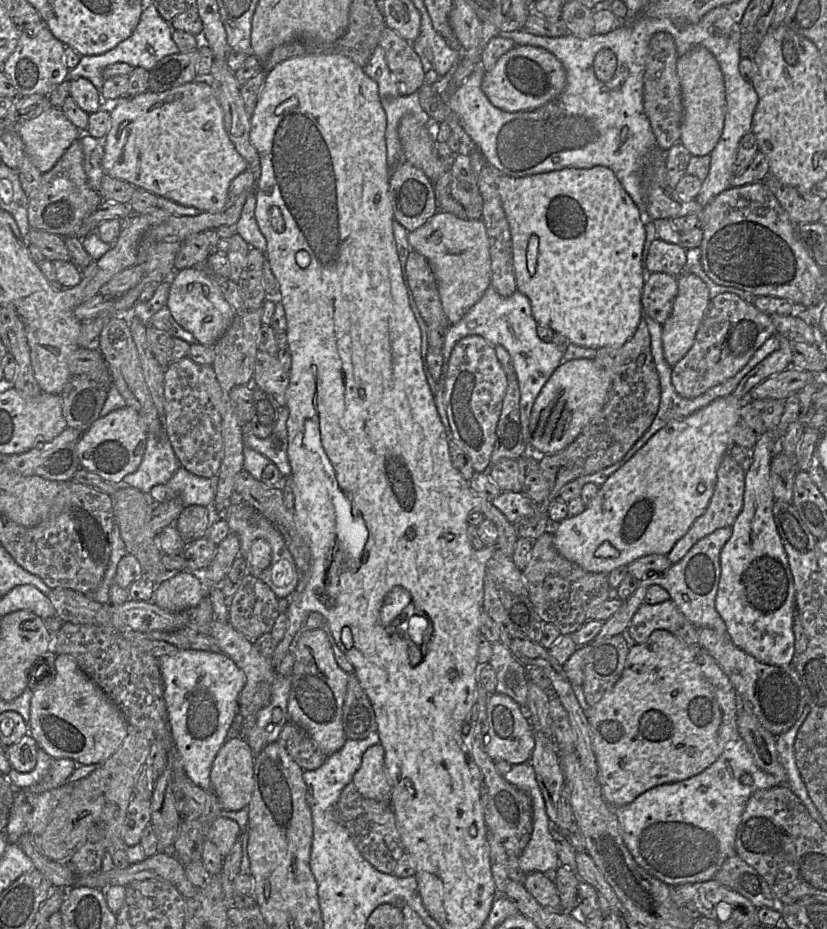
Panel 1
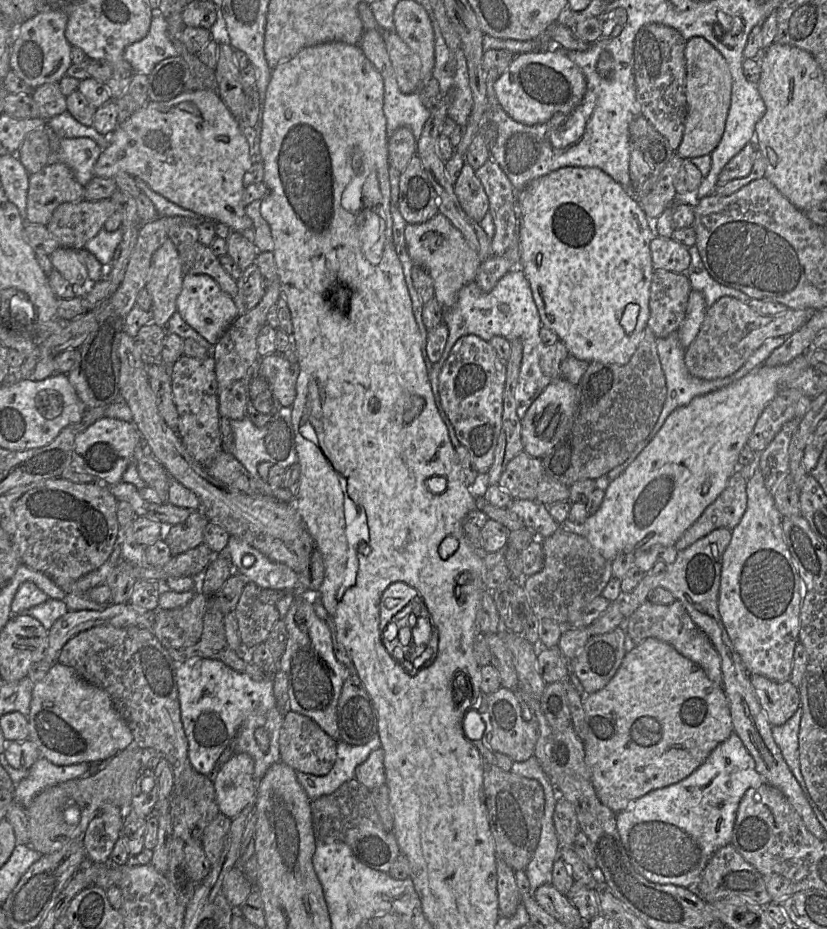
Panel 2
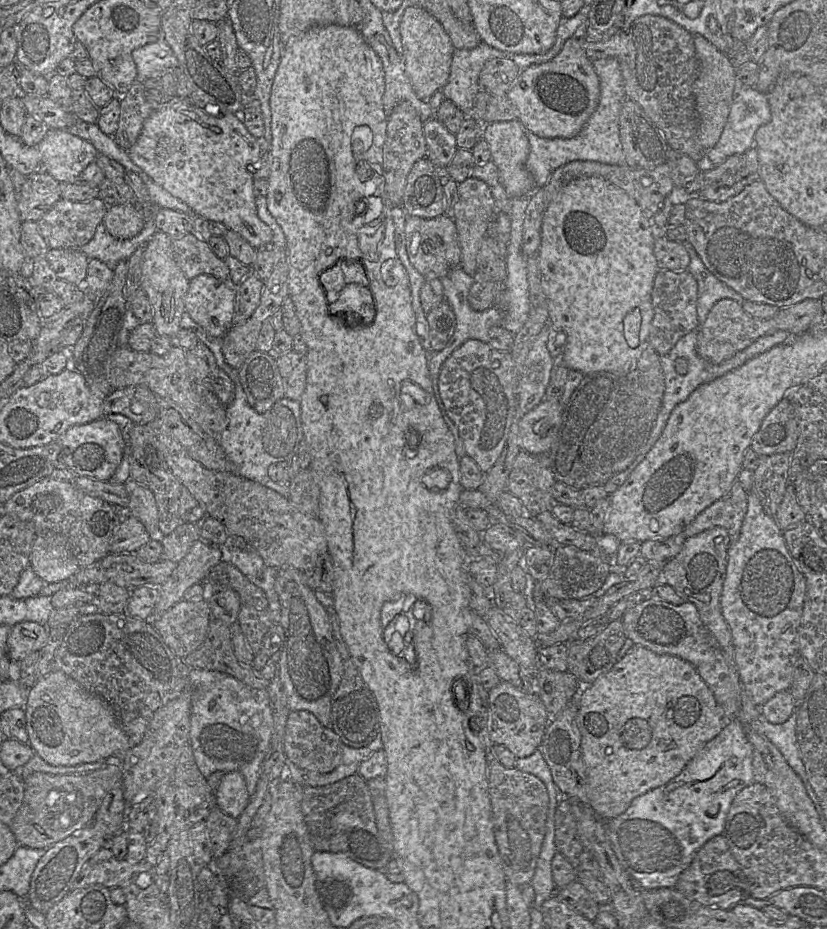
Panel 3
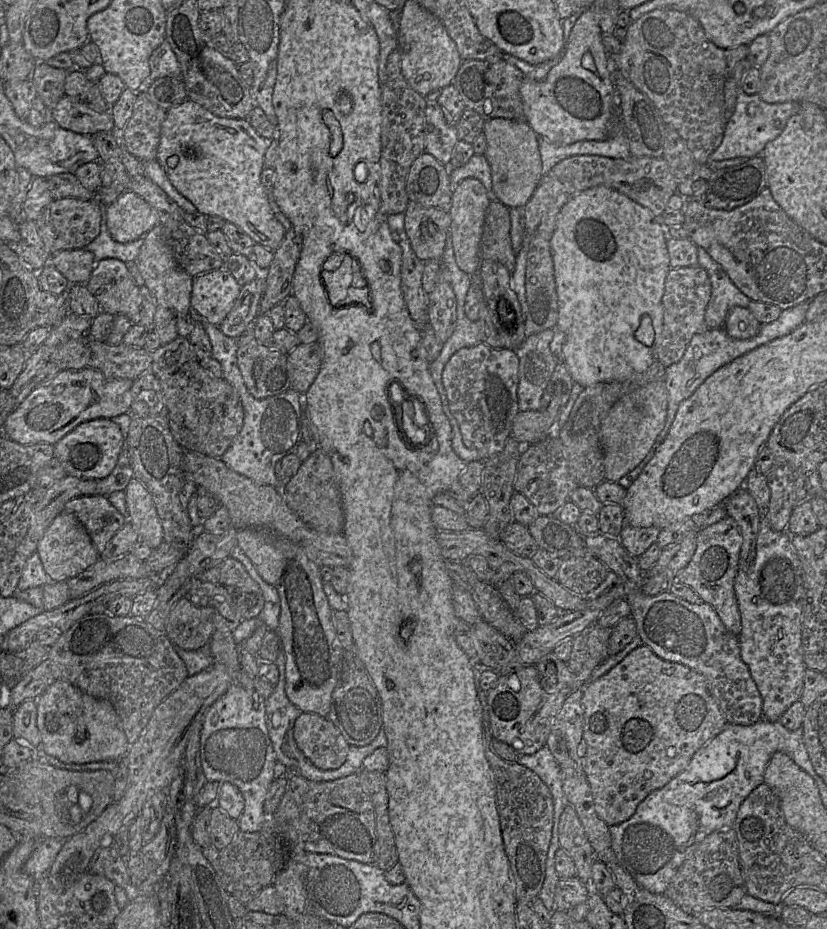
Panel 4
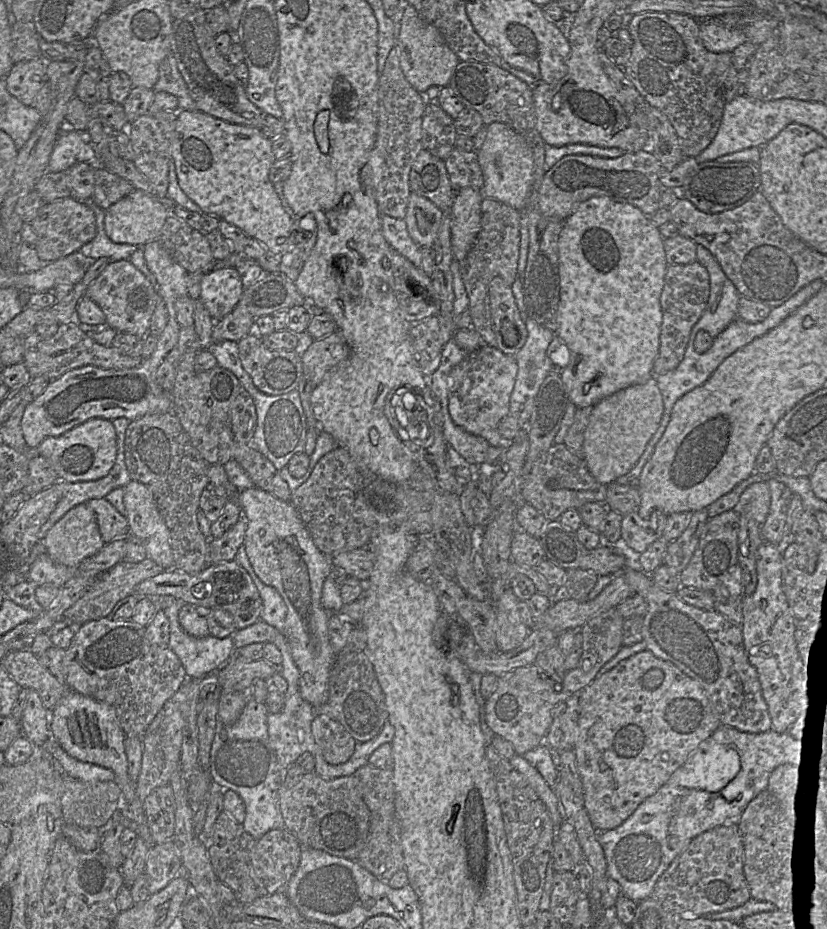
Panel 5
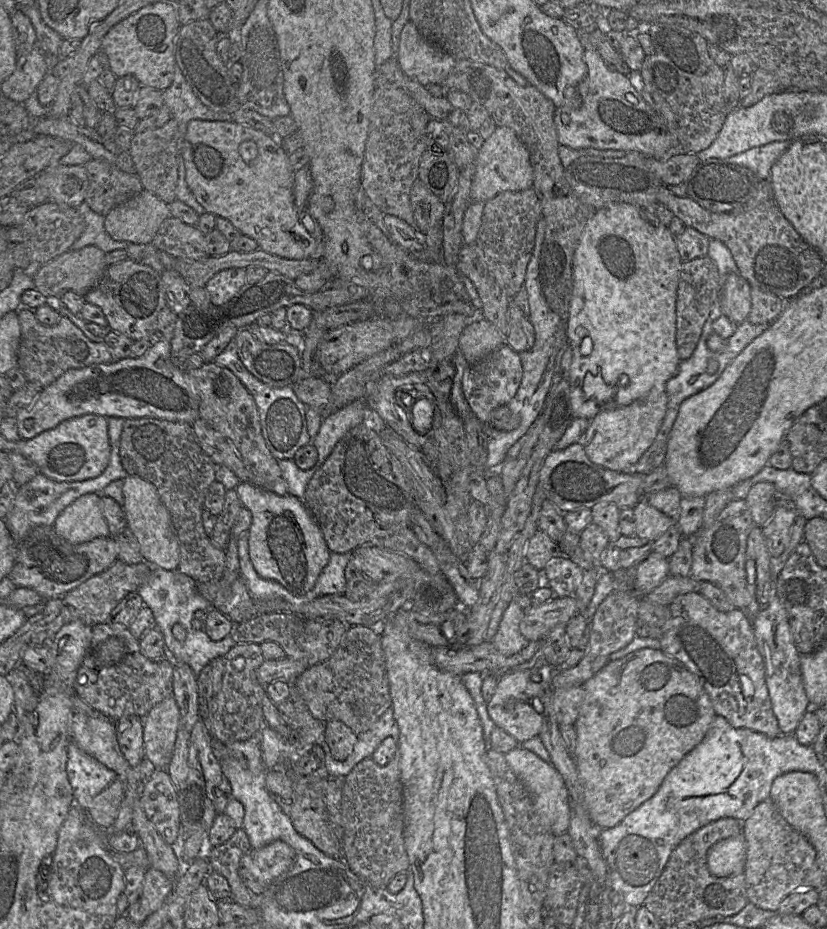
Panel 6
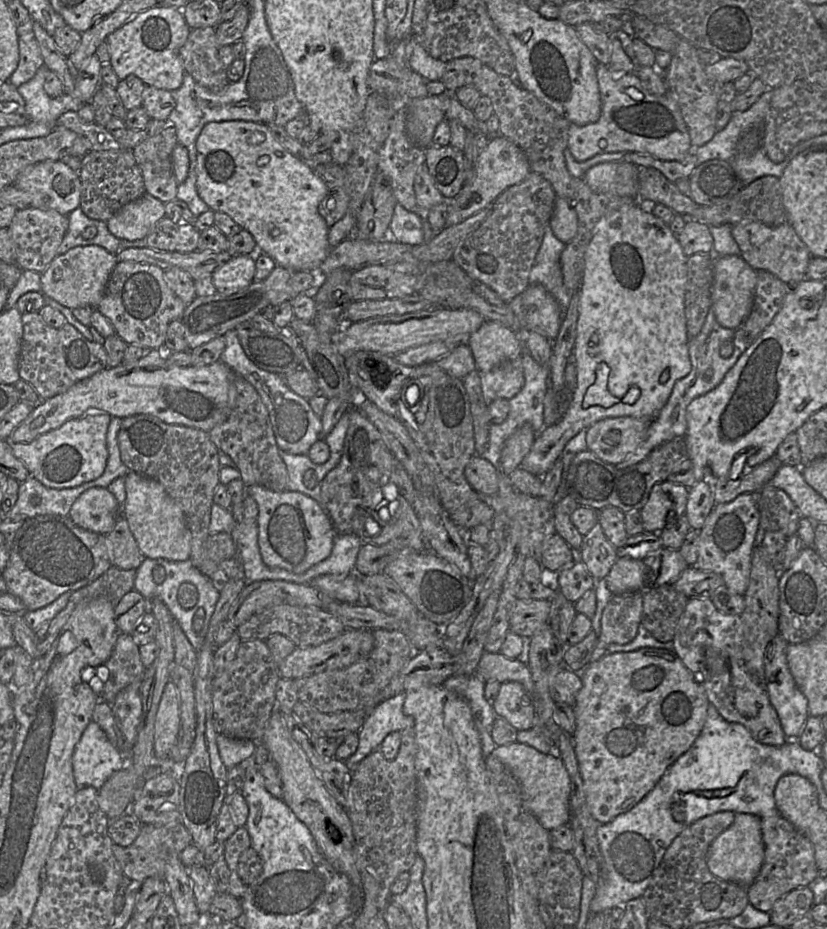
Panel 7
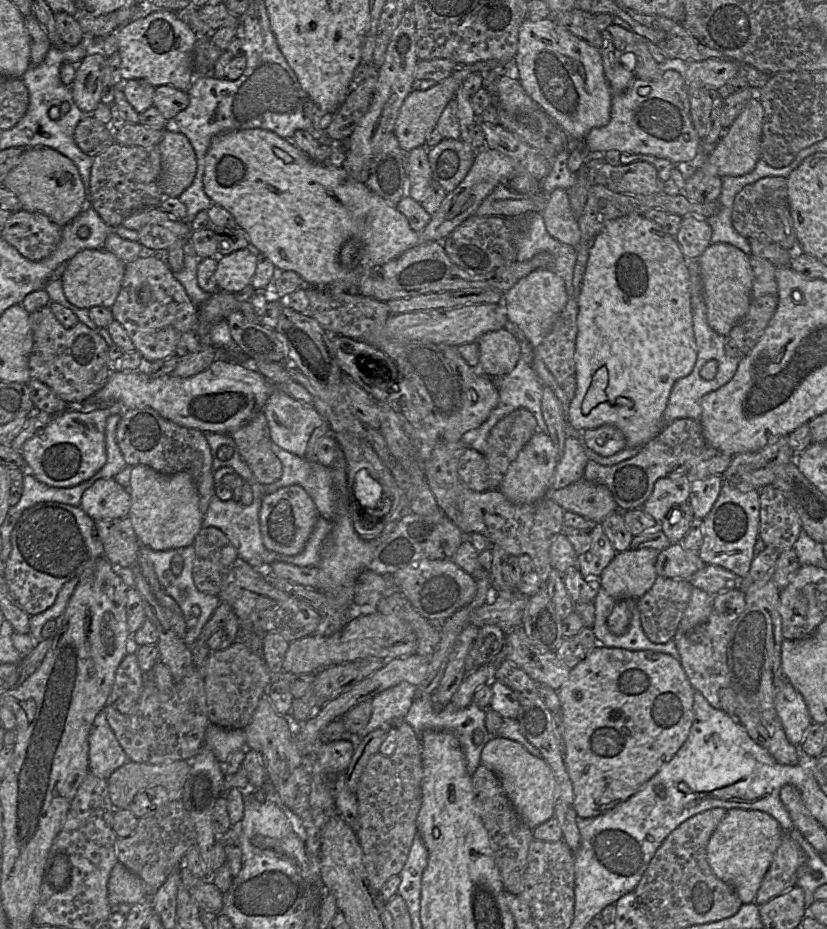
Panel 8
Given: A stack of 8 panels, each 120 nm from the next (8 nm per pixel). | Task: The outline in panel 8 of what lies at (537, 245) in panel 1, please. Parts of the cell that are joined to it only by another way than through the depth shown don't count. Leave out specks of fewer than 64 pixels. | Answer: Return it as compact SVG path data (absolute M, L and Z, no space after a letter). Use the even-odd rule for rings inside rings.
M630 214L622 216L606 223L602 231L595 237L594 244L589 252L589 259L586 266L586 271L583 279L583 286L578 300L578 333L576 339L576 382L577 388L573 399L569 402L567 421L569 425L578 432L584 432L587 429L596 429L603 425L613 425L620 429L624 434L627 447L643 447L652 439L654 439L663 429L663 415L667 407L669 396L674 383L687 375L689 375L697 360L697 349L693 332L693 311L691 304L690 292L690 271L689 260L682 253L681 247L676 238L668 234L661 225L647 219L640 214ZM601 366L606 366L608 370L608 386L606 395L608 401L600 403L594 407L589 414L582 413L583 399L592 383L593 375ZM618 397L626 397L633 402L632 407L617 404ZM537 431L511 463L500 485L500 491L514 504L531 504L542 500L550 489L557 463L556 445L548 433Z

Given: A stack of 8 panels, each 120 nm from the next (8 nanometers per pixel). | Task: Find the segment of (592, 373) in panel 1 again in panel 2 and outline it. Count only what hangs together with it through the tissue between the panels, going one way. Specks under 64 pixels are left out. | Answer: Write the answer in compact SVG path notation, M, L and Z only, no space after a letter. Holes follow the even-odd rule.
M563 377L552 380L535 399L521 420L524 452L534 458L543 458L570 430L576 412L577 385Z

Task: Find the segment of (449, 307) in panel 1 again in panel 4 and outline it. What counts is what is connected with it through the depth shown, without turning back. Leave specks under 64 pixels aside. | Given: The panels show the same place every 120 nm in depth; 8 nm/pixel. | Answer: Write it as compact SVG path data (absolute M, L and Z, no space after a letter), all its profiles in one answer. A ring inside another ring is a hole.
M409 202L404 227L415 255L422 261L441 260L450 230L449 212Z

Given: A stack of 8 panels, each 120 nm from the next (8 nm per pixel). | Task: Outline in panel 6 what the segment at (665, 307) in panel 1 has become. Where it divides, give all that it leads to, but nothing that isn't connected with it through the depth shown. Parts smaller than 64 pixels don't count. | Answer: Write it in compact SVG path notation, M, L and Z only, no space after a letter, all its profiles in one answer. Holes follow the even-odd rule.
M705 256L681 264L676 299L675 334L677 352L681 360L689 358L695 350L711 308L719 300L720 291L721 279L718 268L711 258Z

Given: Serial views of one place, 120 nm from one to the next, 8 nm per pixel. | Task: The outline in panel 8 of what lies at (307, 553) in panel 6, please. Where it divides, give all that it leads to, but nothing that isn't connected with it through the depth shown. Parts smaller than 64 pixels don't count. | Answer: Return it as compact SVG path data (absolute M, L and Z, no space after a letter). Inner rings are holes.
M300 485L282 487L266 495L259 512L259 524L264 546L275 553L294 556L301 553L319 518L317 507Z

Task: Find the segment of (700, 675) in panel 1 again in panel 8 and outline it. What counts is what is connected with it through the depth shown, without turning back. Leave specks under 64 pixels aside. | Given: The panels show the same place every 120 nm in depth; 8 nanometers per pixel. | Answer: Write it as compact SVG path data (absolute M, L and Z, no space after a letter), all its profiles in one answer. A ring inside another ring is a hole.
M597 645L587 657L570 670L568 679L556 691L560 700L560 717L562 721L562 742L564 764L572 782L574 794L574 809L578 818L594 818L611 810L637 793L659 769L668 763L687 740L694 720L695 689L681 665L673 656L651 650L631 651L622 648L609 648Z

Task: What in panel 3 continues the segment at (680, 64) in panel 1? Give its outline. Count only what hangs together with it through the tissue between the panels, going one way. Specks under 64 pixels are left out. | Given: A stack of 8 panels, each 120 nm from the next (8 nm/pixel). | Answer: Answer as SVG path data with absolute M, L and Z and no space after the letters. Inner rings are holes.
M694 35L694 46L699 62L697 78L693 83L696 110L699 115L697 138L699 144L706 150L714 148L719 141L728 121L734 97L737 70L731 58L717 49L701 35Z

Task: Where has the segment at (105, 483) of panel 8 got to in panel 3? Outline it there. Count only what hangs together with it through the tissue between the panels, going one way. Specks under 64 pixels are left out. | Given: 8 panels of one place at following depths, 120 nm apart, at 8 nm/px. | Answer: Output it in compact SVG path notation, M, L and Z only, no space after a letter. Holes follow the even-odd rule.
M38 535L33 543L29 565L46 583L70 578L80 565L57 535Z

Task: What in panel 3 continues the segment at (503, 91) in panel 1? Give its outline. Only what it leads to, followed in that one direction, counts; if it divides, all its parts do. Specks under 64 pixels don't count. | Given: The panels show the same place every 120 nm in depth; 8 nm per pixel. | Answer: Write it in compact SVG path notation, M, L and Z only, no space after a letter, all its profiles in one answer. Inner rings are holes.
M575 35L565 41L561 51L550 61L521 70L508 92L508 99L517 110L517 119L525 131L547 139L577 136L596 110L599 97L600 81L593 62Z

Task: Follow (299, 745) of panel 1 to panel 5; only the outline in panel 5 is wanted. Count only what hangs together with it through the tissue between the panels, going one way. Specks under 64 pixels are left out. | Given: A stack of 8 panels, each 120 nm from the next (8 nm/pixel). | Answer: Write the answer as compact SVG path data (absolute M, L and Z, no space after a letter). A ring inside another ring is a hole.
M318 715L313 719L311 732L328 764L343 764L355 751L357 742L339 722L326 715Z

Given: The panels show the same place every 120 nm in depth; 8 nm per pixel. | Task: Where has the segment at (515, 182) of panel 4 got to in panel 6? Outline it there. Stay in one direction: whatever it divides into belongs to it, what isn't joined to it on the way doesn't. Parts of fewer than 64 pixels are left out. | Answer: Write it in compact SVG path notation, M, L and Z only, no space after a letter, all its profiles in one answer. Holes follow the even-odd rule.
M497 127L476 153L470 201L487 202L506 191L518 192L533 186L533 168L529 151L508 127Z

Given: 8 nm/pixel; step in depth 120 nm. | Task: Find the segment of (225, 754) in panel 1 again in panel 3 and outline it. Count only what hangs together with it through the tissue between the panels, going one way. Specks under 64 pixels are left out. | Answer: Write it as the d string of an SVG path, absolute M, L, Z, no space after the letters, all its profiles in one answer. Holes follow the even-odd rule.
M239 772L225 773L214 795L216 807L236 820L246 808L250 798L245 779Z

